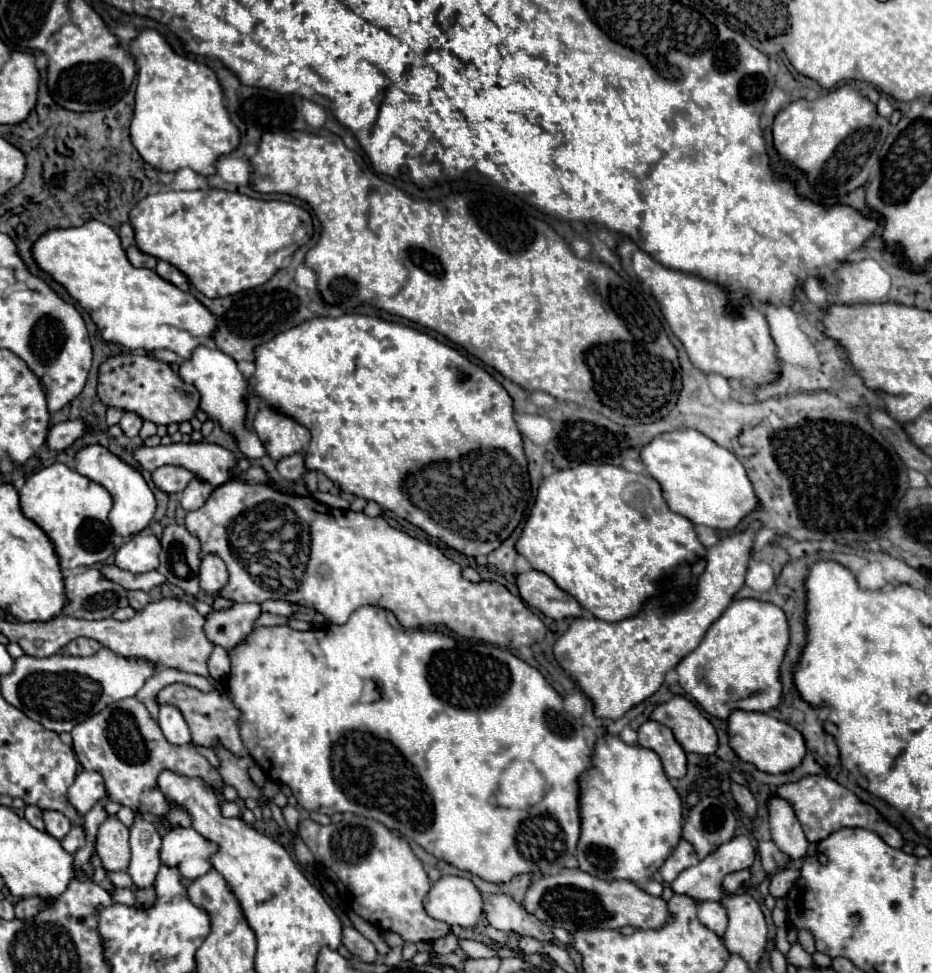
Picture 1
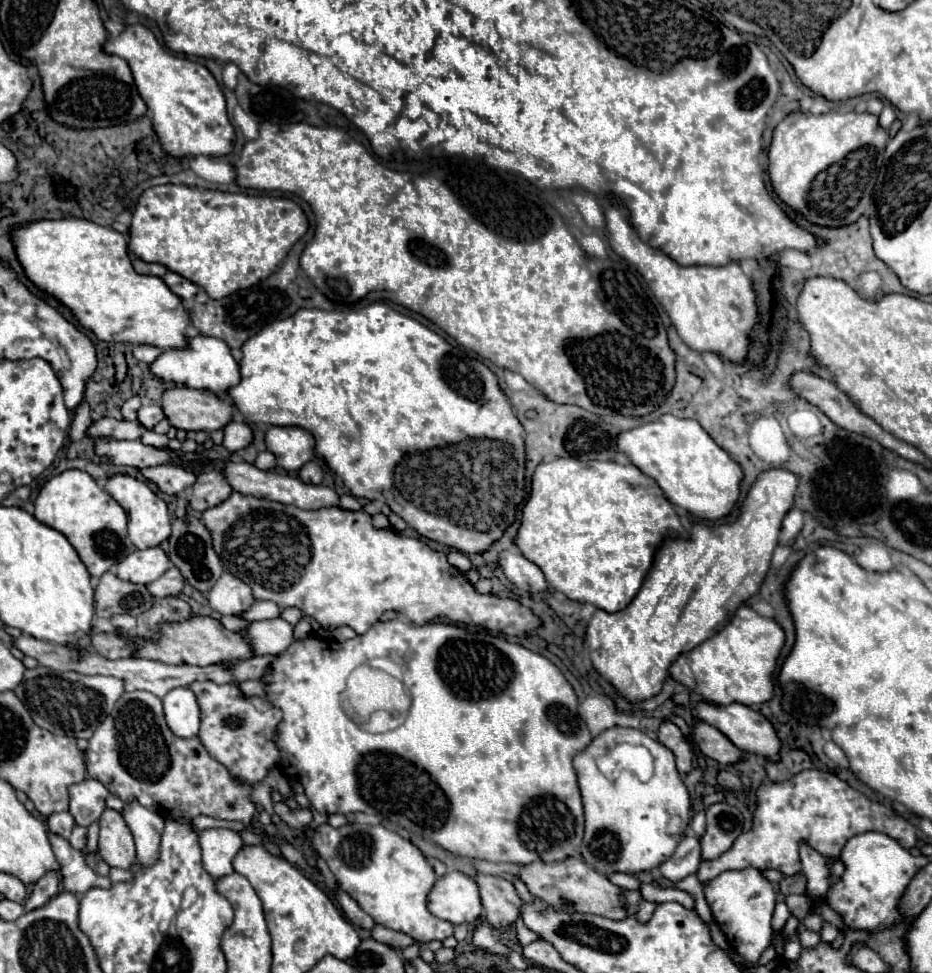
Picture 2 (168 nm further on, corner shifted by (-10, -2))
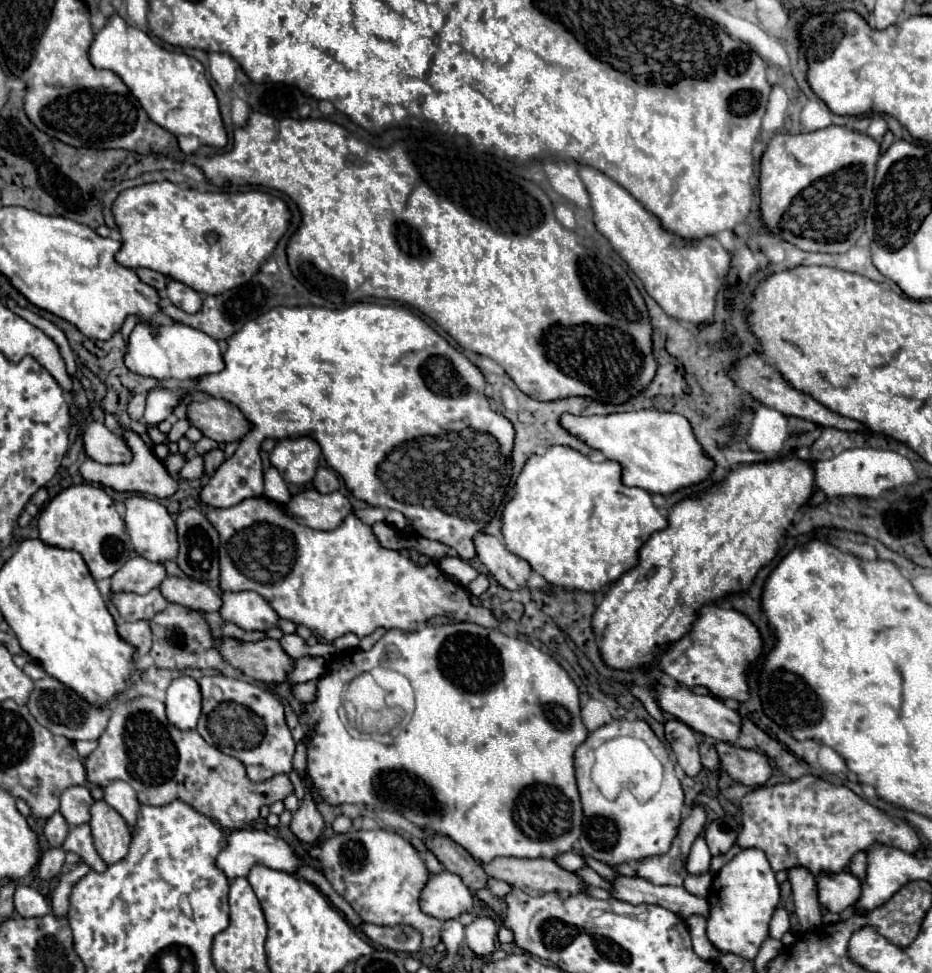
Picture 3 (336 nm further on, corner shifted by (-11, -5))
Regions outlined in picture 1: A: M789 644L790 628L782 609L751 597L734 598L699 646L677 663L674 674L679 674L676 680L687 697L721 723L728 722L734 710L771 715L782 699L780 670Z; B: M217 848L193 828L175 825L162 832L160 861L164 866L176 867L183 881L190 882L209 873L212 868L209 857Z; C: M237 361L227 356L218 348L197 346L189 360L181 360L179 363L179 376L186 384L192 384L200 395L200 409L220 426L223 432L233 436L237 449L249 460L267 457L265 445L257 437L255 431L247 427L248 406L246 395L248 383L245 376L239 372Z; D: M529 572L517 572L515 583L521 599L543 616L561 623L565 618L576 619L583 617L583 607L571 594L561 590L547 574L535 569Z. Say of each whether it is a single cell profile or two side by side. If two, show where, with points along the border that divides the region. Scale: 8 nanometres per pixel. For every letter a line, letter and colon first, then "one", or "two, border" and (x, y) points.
A: one
B: one
C: one
D: one

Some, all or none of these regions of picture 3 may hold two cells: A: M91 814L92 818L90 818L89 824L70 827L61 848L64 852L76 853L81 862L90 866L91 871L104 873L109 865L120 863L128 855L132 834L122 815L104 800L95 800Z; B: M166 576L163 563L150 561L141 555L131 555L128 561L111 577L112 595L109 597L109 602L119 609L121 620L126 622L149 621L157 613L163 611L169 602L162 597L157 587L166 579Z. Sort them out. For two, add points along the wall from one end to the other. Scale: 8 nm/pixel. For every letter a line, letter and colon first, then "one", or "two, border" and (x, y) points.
A: two, border (89, 824), (95, 851), (108, 865)
B: two, border (156, 588), (154, 587), (143, 594), (126, 590), (112, 592)

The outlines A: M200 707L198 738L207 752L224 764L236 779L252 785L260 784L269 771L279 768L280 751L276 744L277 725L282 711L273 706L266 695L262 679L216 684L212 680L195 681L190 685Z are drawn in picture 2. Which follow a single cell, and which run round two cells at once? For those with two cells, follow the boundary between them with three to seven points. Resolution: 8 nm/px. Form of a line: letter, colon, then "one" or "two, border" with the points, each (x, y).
A: two, border (239, 683), (238, 686), (246, 694), (264, 696)

